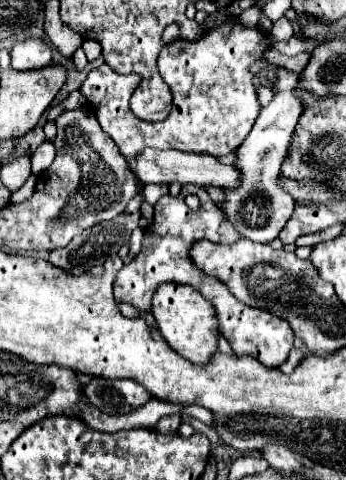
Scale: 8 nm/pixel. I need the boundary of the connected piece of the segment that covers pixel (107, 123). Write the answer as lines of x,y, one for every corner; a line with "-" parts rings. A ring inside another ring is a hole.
235,17
221,27
207,31
195,43
177,39
165,45
157,63
159,75
173,93
173,109
165,121
157,123
143,121
129,109
129,99
141,83
141,75
117,75
111,67
101,65
87,75
81,91
87,97
89,107
95,109
103,131
117,143
119,151
127,159
133,159
133,155
145,147
179,149
221,157
233,153
245,141
257,119
261,105
257,101
249,67
265,51
267,45
263,43
263,33
255,27
241,27

